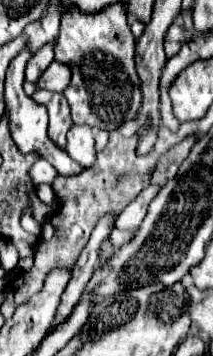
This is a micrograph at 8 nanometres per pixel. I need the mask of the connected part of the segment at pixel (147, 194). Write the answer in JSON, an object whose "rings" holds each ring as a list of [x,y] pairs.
{"rings":[[[150,185],[148,189],[144,189],[142,195],[132,205],[128,205],[128,209],[124,209],[124,213],[120,213],[120,217],[116,221],[116,227],[118,229],[138,227],[144,221],[144,215],[146,215],[146,209],[148,209],[148,201],[152,201],[158,191],[160,191],[160,187],[156,187],[156,185]]]}

